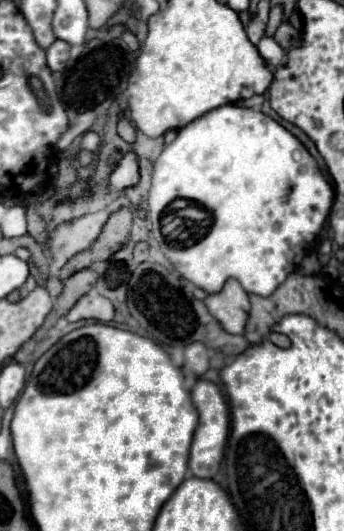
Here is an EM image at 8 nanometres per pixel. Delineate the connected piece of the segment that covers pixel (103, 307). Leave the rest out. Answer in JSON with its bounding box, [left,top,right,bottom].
[66,294,114,322]

